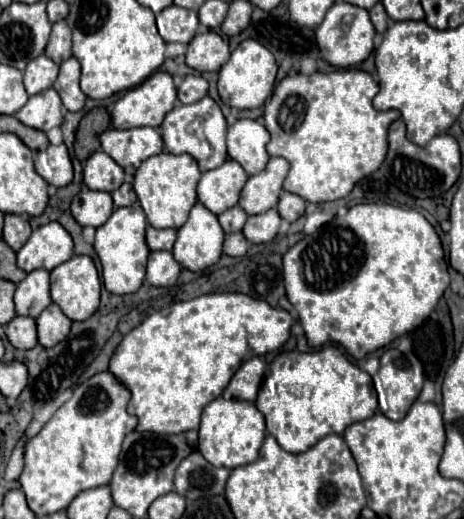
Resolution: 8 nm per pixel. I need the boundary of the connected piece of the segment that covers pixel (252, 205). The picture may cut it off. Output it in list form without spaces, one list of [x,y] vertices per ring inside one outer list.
[[[271,158],[263,172],[249,176],[245,188],[241,190],[239,206],[249,216],[275,208],[287,172],[289,172],[289,162],[285,158]]]

